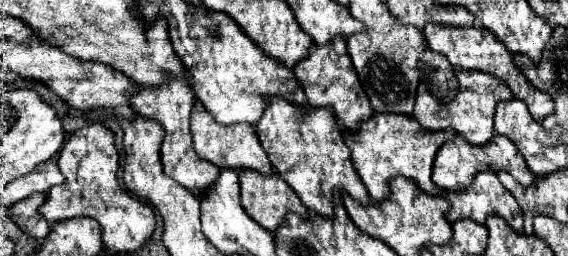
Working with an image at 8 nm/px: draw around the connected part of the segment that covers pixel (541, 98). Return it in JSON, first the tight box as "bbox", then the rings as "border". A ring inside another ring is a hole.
{"bbox":[526,91,552,123],"border":[[[538,91],[538,97],[536,97],[536,103],[526,103],[526,105],[536,105],[536,111],[530,111],[530,113],[536,113],[532,115],[538,123],[544,119],[544,115],[550,115],[552,113],[552,99],[546,95],[546,93],[540,93]]]}

